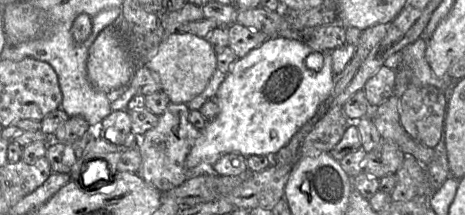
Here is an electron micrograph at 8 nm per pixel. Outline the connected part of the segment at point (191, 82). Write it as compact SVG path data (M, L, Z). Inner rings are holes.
M173 33L168 35L158 46L156 53L144 64L148 69L158 73L161 90L164 91L170 102L186 104L199 95L209 83L216 66L216 53L210 43L202 37L191 33Z

